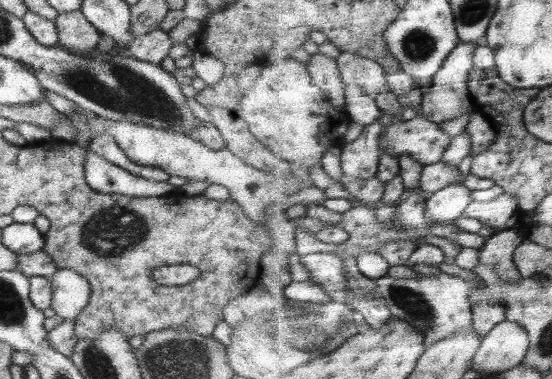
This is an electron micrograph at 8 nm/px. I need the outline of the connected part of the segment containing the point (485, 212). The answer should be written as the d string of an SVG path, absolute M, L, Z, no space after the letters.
M504 192L496 199L481 202L474 200L463 217L473 217L497 228L496 235L507 229L508 222L520 211L516 194Z

